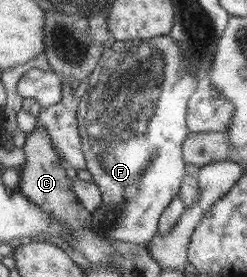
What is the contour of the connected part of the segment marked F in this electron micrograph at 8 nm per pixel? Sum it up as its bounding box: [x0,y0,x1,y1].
[77,36,200,247]

